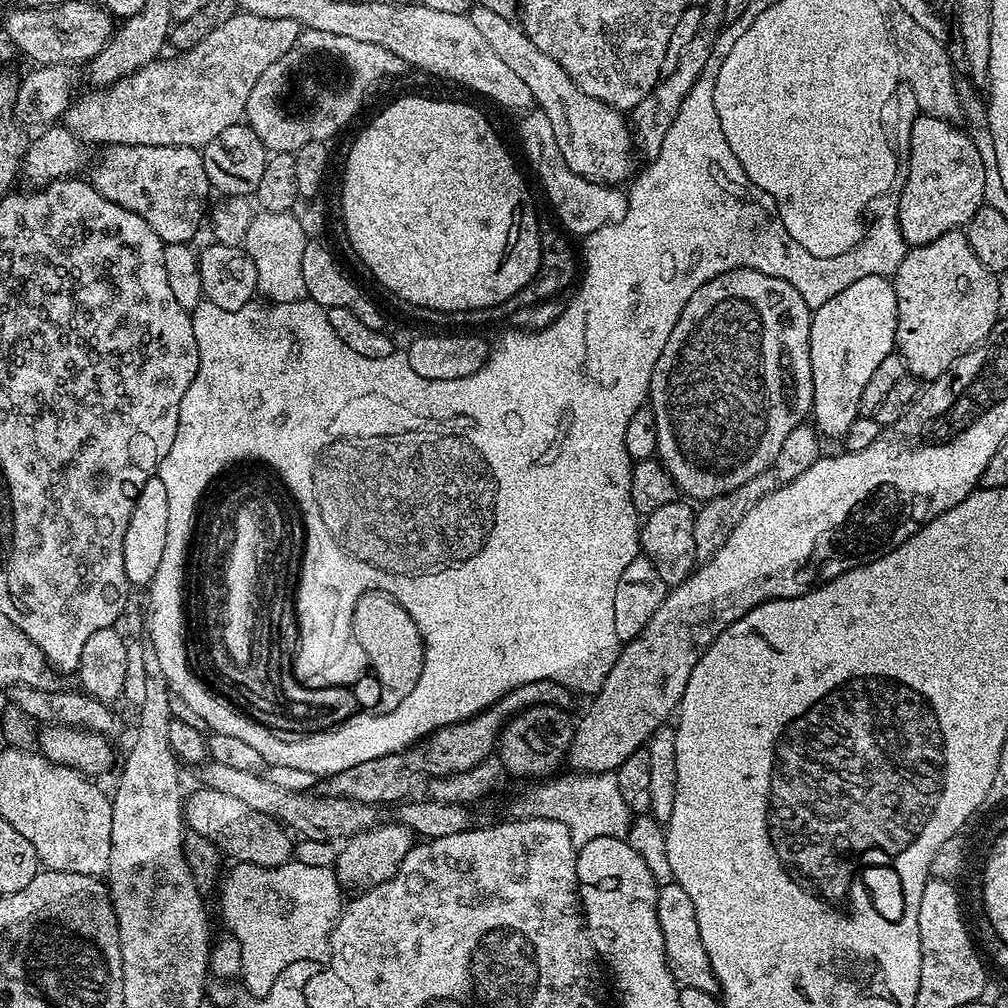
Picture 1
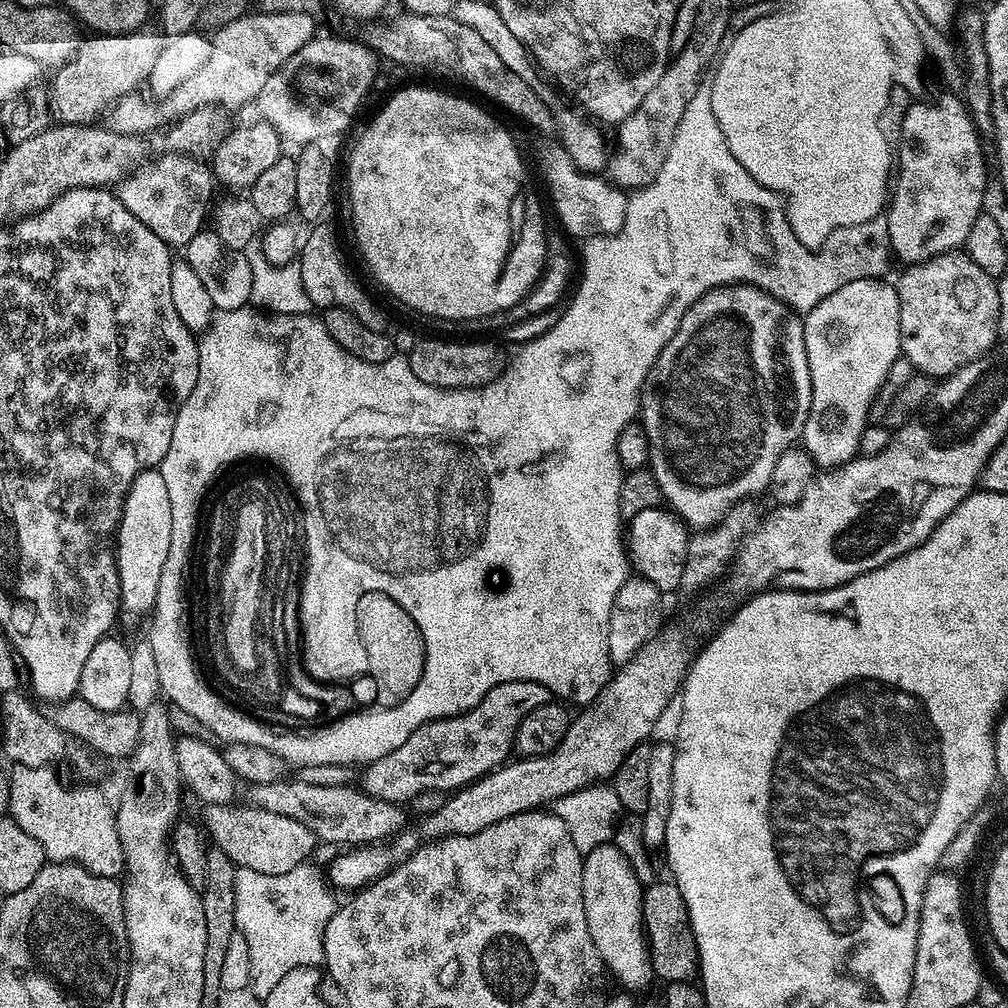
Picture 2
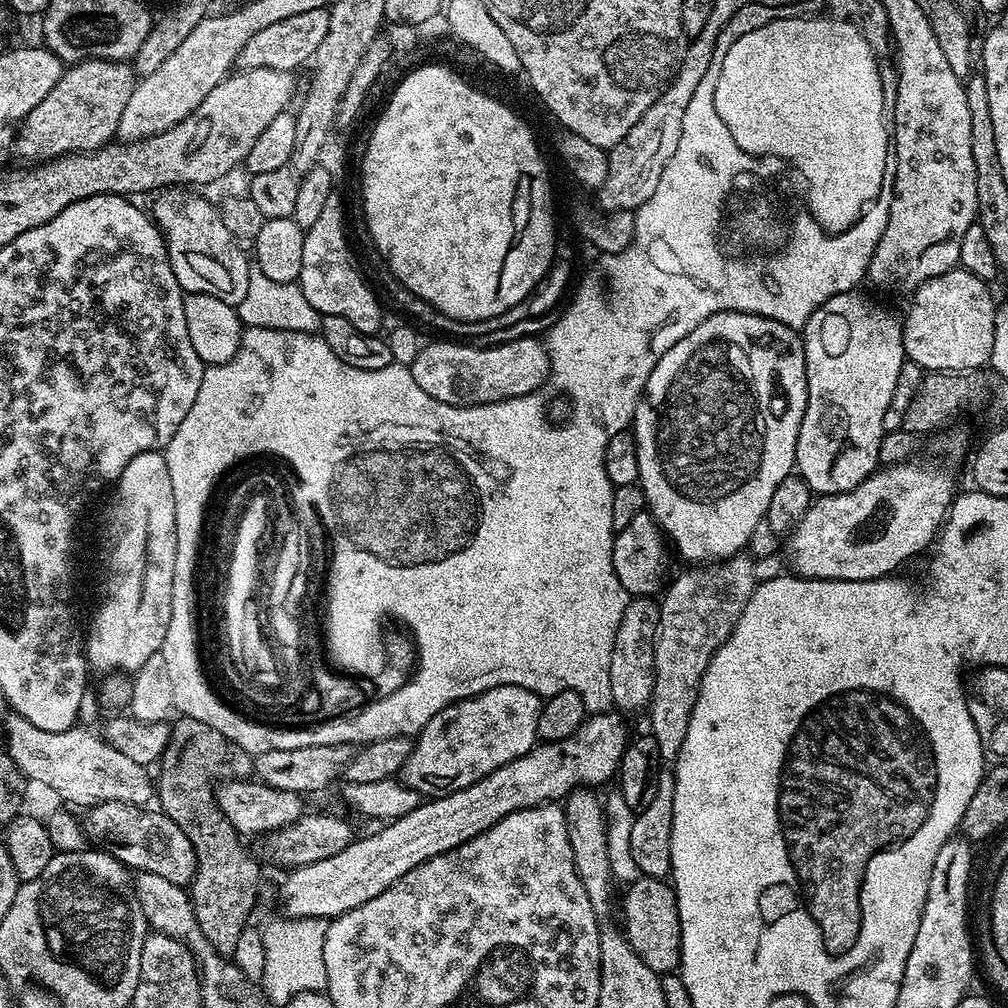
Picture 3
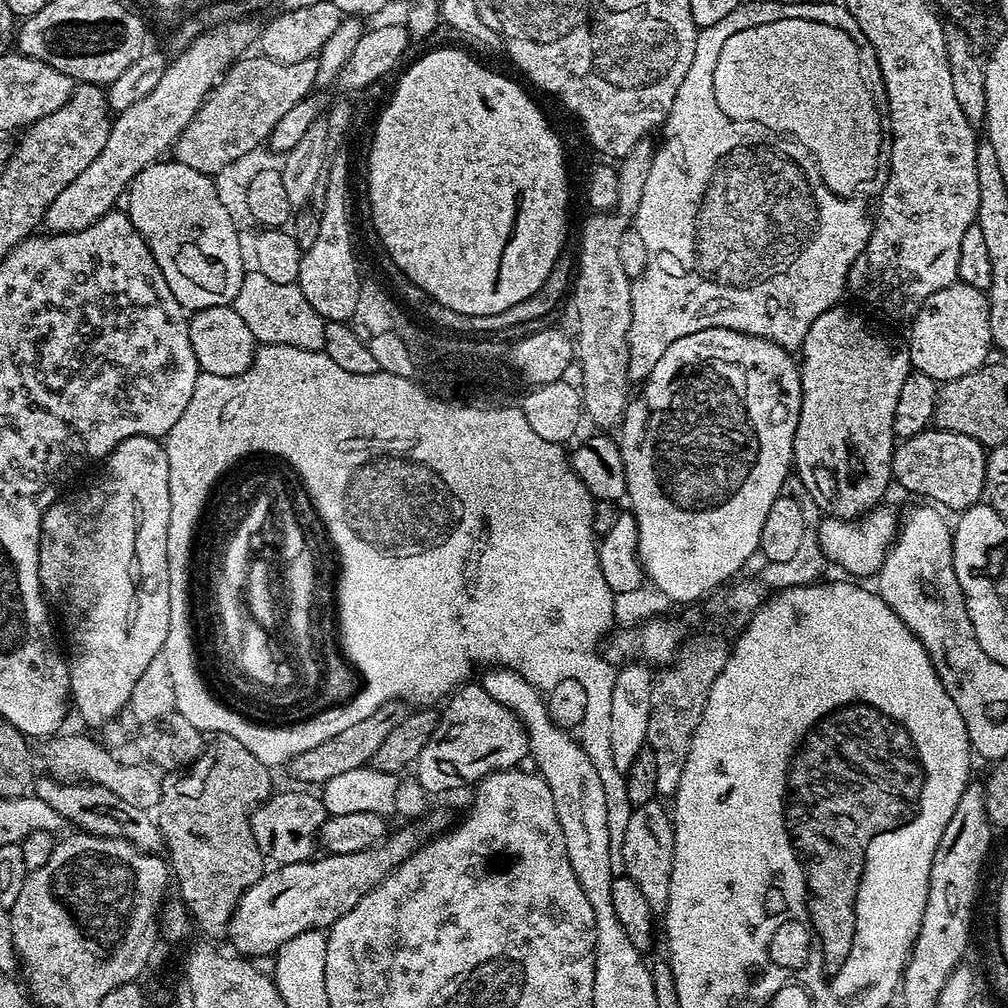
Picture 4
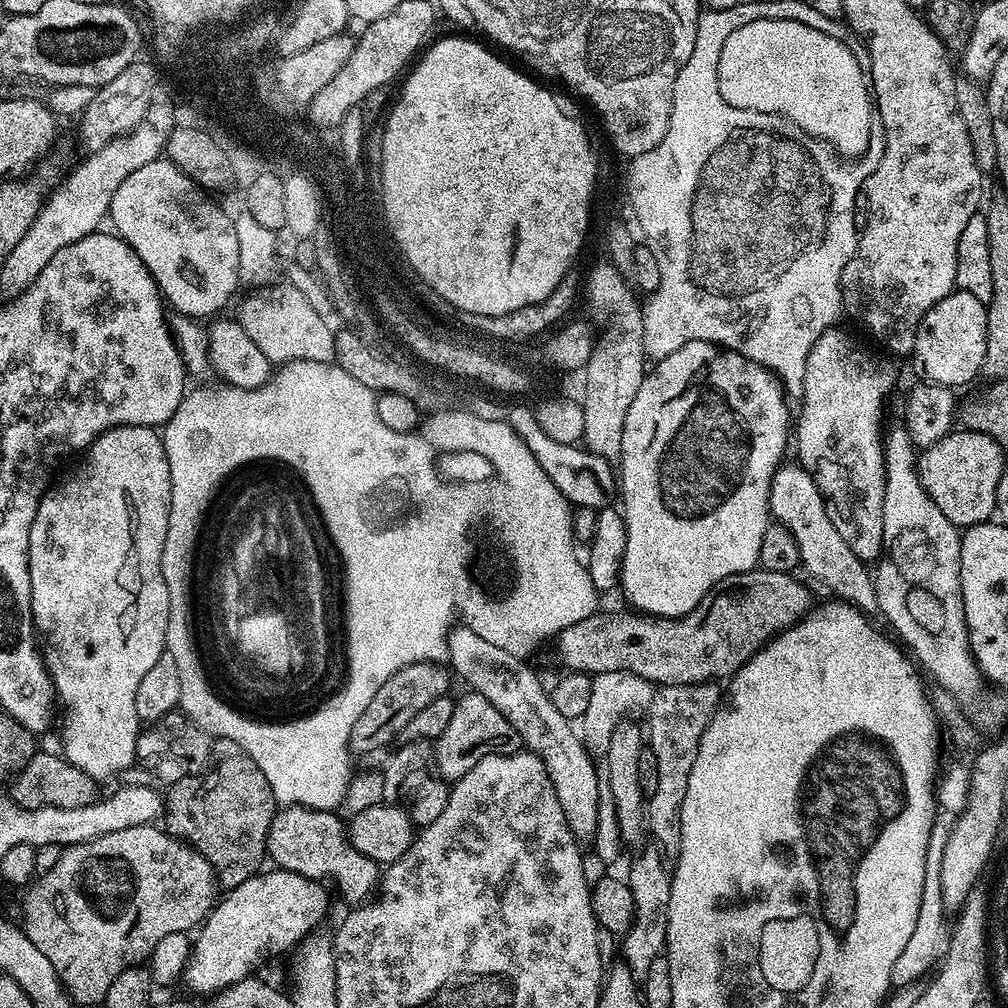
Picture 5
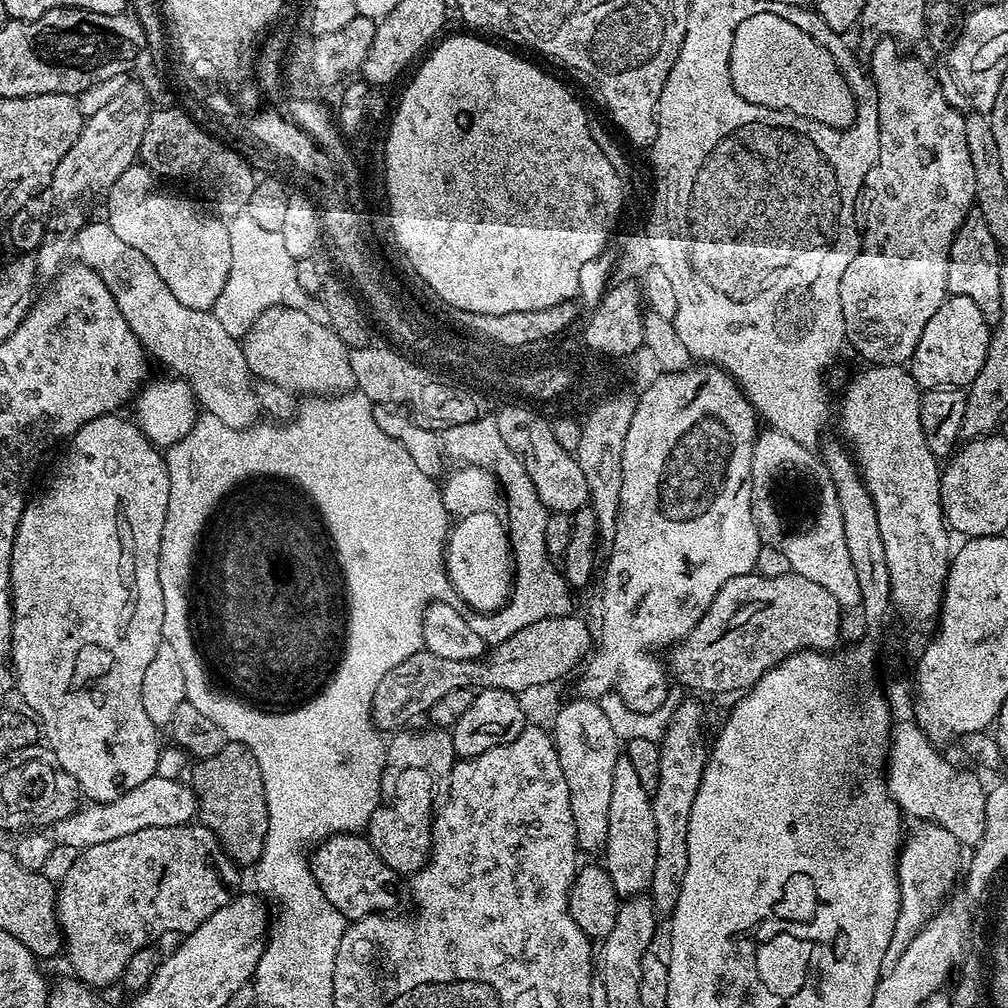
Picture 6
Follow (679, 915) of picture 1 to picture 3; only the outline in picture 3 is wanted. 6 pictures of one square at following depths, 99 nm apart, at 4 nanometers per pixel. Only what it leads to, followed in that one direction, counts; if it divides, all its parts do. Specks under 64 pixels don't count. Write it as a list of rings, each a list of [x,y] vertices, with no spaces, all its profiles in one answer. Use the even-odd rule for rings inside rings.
[[[642,876],[627,885],[624,891],[624,924],[622,931],[630,946],[656,972],[672,974],[679,969],[682,950],[682,930],[678,918],[676,890],[667,879],[658,876]]]

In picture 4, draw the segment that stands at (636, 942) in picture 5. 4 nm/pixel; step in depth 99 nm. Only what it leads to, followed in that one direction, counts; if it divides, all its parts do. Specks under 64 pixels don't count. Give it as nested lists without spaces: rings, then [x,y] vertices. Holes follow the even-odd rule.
[[[659,799],[651,800],[645,804],[637,804],[630,814],[630,822],[626,825],[626,834],[622,837],[622,862],[624,863],[624,875],[636,883],[642,890],[646,900],[650,902],[650,910],[653,914],[662,914],[668,909],[670,898],[670,874],[674,866],[674,830],[669,809],[660,805]]]

